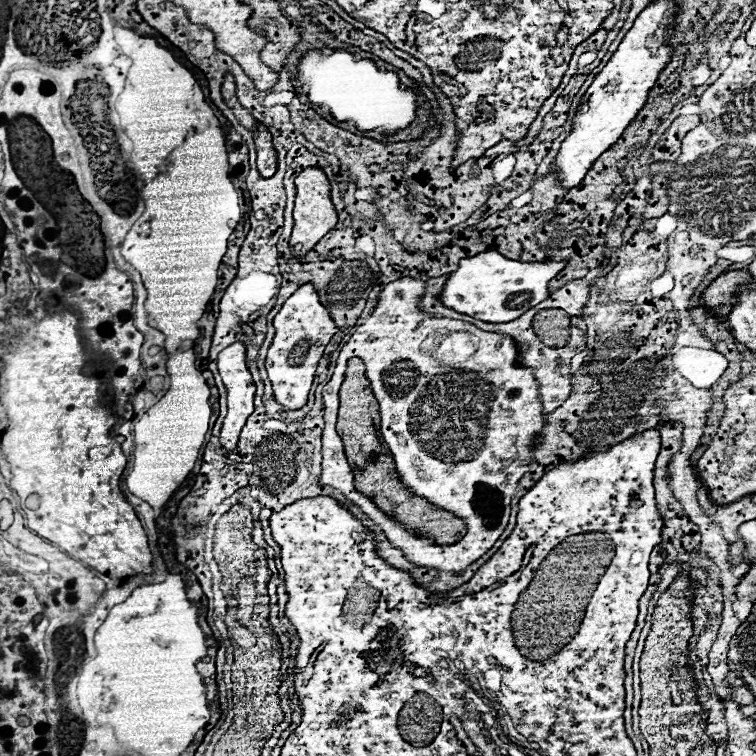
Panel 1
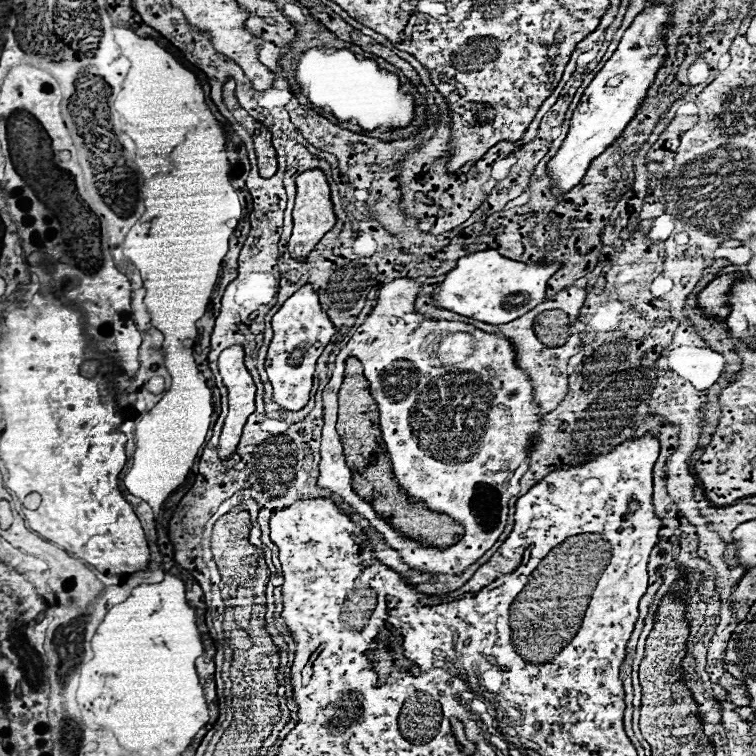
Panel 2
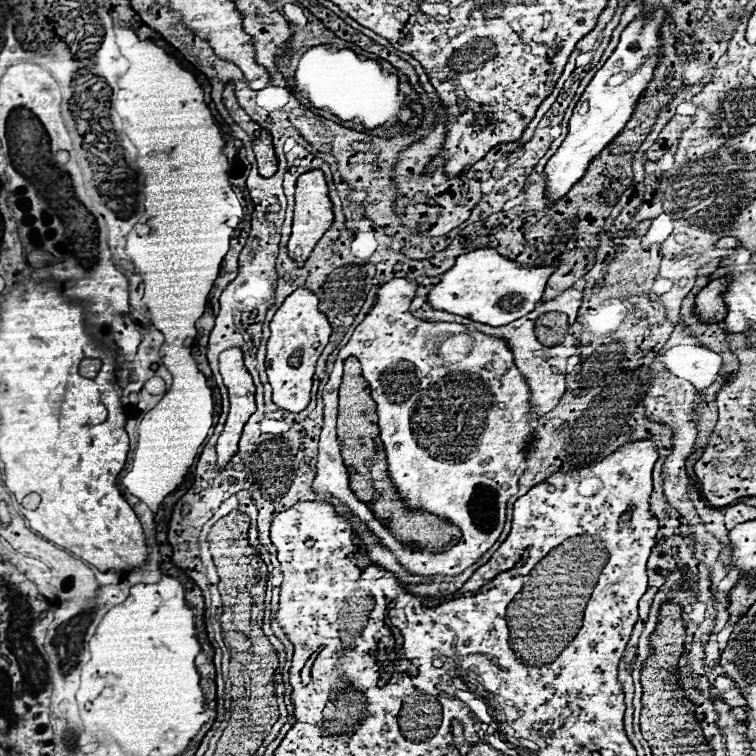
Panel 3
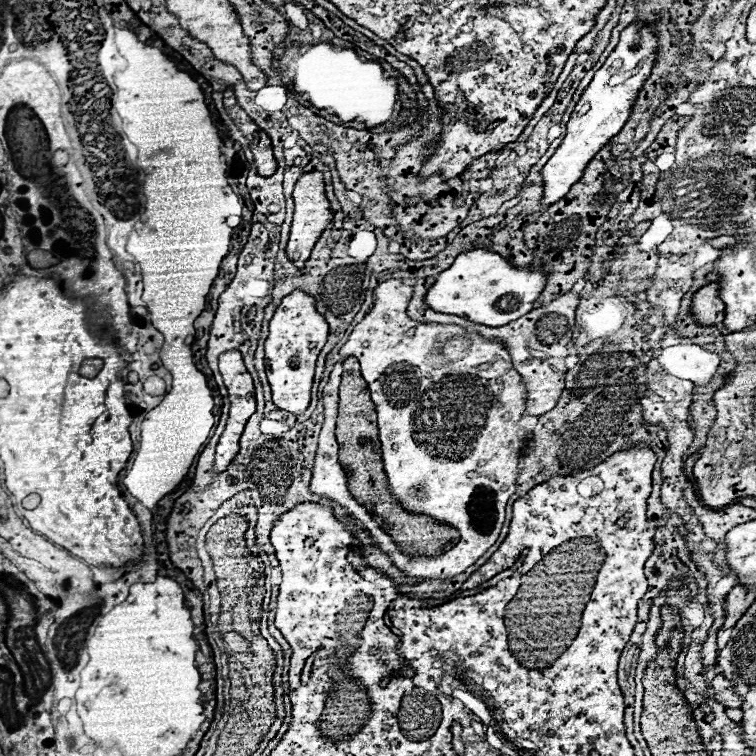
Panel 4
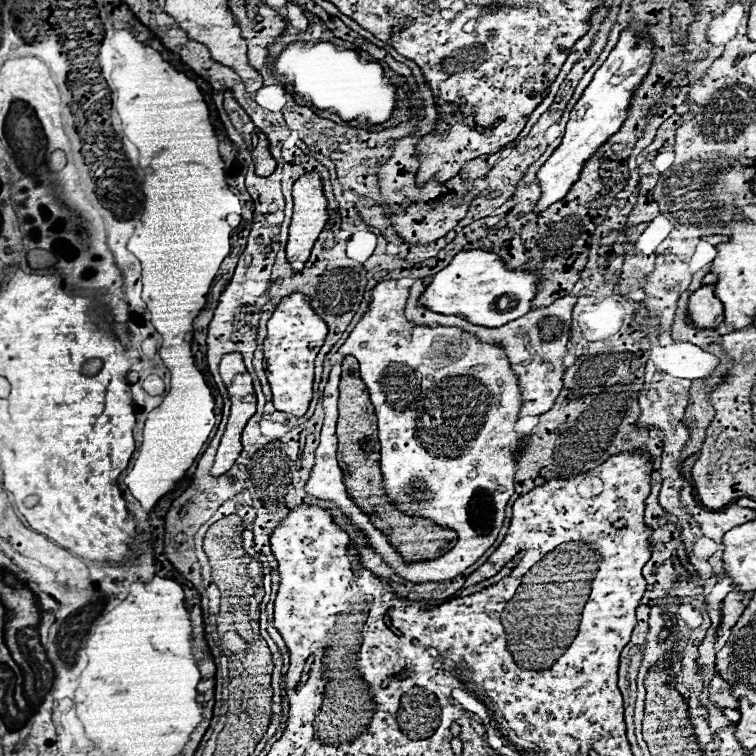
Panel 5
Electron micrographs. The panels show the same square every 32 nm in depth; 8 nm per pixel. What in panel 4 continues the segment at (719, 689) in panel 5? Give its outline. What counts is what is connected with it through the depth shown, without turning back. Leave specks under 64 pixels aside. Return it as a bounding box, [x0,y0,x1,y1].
[710,674,742,708]

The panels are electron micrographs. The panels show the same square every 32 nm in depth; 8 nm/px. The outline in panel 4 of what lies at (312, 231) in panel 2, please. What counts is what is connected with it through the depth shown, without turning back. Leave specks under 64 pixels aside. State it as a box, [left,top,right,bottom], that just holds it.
[288,172,332,268]

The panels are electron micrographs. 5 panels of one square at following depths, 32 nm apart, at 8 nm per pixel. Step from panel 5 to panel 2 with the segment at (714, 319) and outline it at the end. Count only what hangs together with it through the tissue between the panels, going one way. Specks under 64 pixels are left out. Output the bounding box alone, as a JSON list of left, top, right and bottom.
[698,274,736,322]

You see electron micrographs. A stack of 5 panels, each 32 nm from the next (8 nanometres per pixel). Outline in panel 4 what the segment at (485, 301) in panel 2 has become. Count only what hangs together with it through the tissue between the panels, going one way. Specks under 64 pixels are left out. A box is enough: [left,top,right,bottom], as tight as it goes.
[424,250,546,326]

